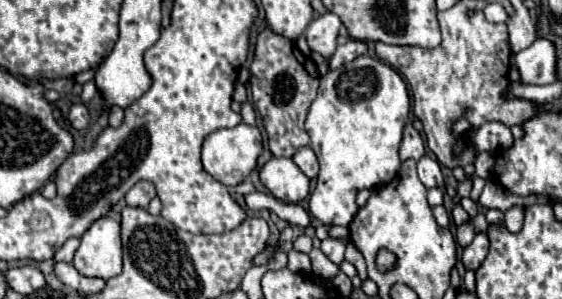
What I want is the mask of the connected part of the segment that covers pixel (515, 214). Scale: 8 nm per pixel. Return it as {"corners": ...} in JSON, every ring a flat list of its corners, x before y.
{"corners":[[515,205,515,207,507,209,503,221,505,221,505,225,507,225,509,231,513,231,513,233,519,231,519,229,521,229,521,223,523,223,523,207]]}

